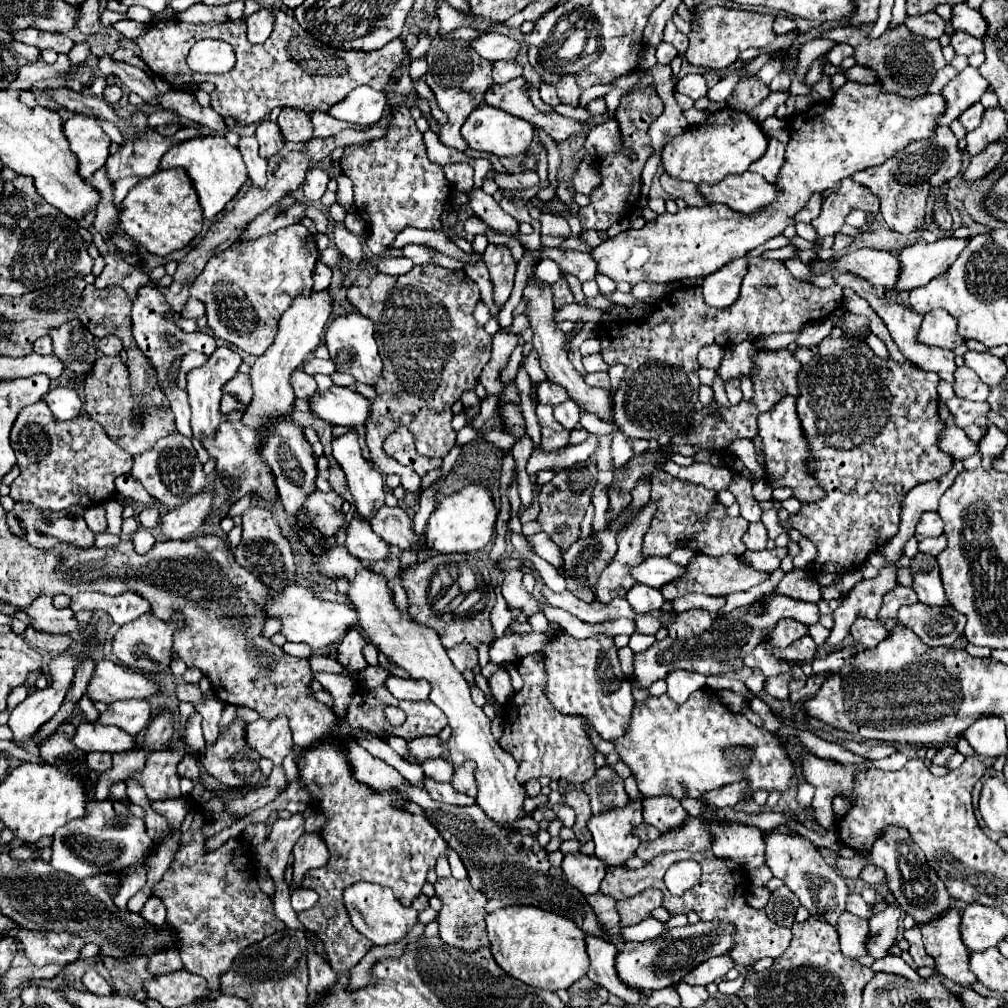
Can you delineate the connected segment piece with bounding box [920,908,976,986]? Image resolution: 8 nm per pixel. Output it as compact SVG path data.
M948 908L938 918L920 926L926 952L936 960L940 974L960 986L970 986L976 976L968 970L970 952L960 940L960 914L956 908Z

